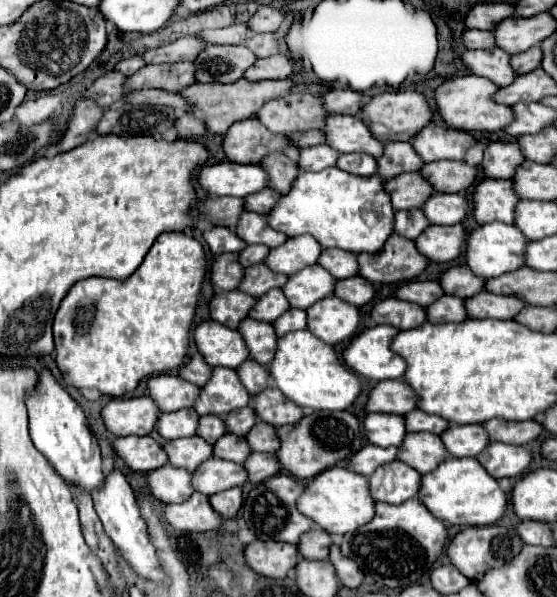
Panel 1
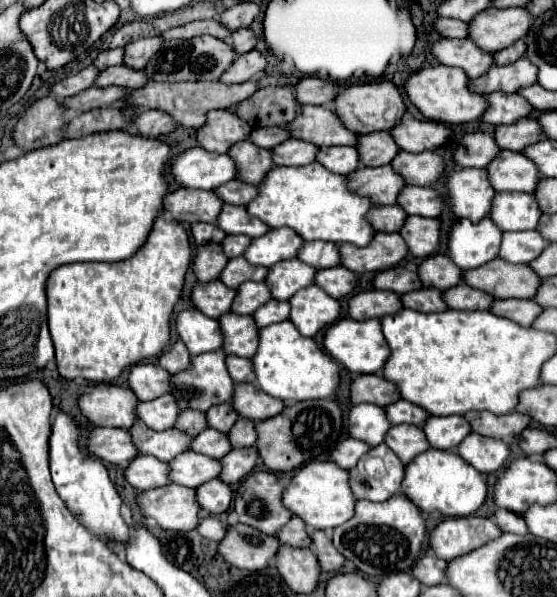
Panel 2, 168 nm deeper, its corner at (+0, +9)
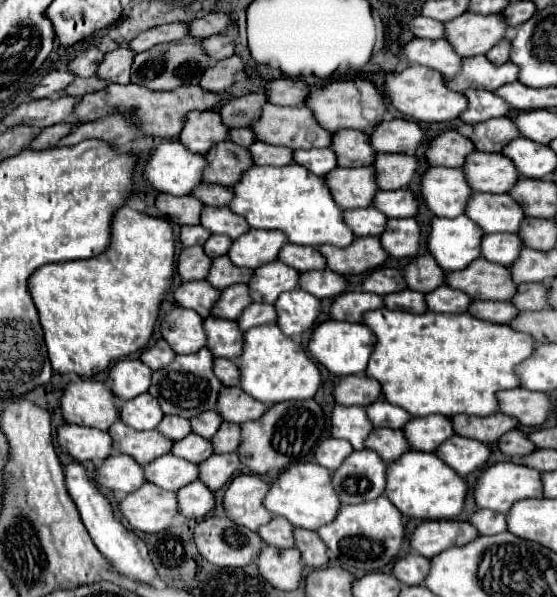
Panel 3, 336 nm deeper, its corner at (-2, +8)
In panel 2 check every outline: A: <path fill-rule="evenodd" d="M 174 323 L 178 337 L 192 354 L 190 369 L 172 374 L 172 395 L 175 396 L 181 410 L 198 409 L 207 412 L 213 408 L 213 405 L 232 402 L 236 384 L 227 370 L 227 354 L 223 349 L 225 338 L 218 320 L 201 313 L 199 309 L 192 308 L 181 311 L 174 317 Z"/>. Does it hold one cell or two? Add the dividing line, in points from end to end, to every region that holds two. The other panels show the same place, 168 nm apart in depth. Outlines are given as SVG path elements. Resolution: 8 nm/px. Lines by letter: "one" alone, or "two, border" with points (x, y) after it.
A: two, border (222, 349), (216, 348), (212, 351), (200, 352), (192, 356)

